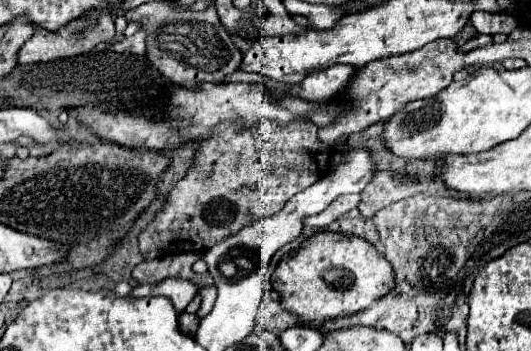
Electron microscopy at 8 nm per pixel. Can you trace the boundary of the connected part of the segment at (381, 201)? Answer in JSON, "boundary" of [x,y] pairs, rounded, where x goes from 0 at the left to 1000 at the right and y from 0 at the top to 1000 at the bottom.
{"boundary":[[[712,490],[704,513],[685,536],[682,547],[682,575],[674,581],[674,598],[685,627],[701,627],[704,610],[719,593],[727,593],[738,575],[750,575],[757,564],[768,564],[787,547],[806,547],[806,553],[847,553],[847,558],[866,558],[866,564],[885,564],[881,553],[870,547],[847,547],[829,513],[802,513],[802,519],[757,519],[746,496],[738,490]]]}

